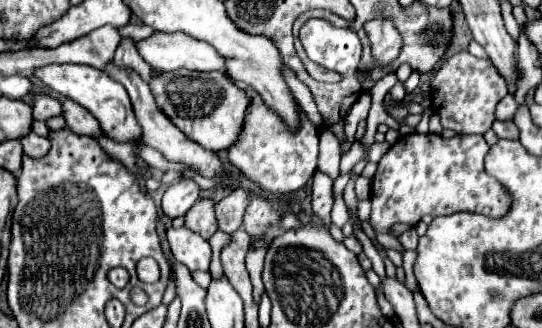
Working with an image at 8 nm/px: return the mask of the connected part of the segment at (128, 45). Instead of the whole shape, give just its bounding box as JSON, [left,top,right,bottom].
[113,38,153,82]

